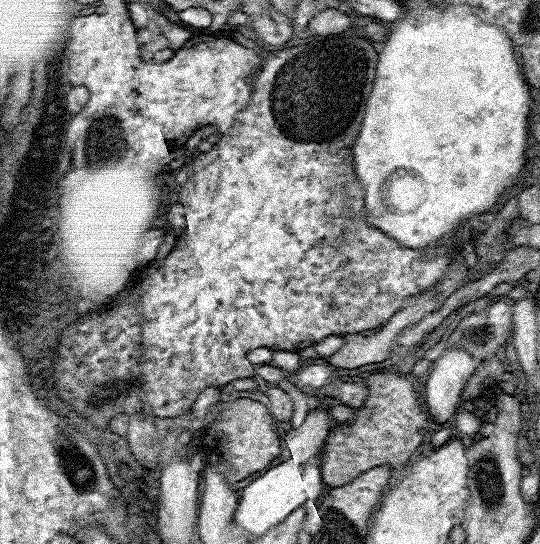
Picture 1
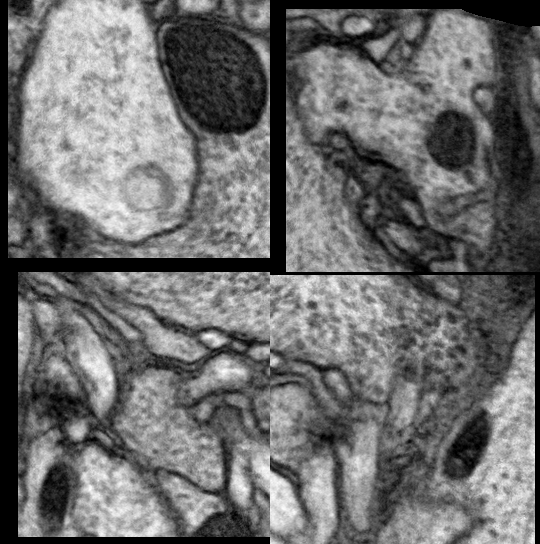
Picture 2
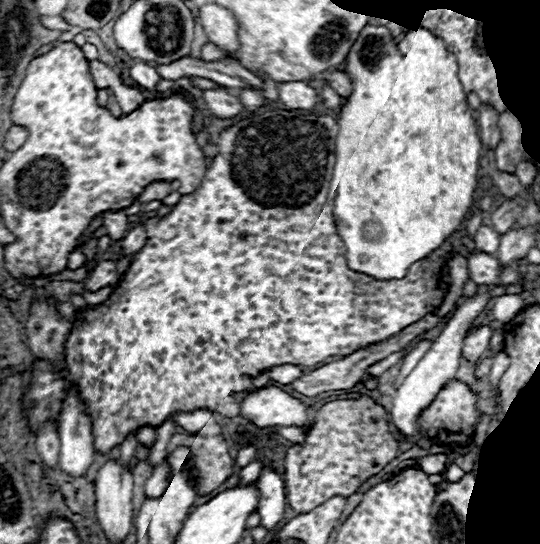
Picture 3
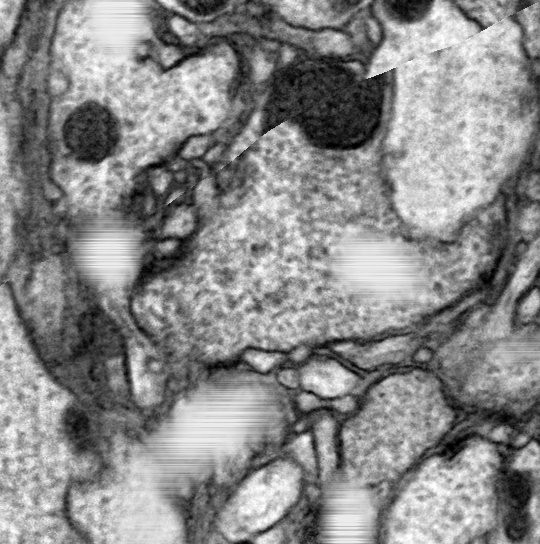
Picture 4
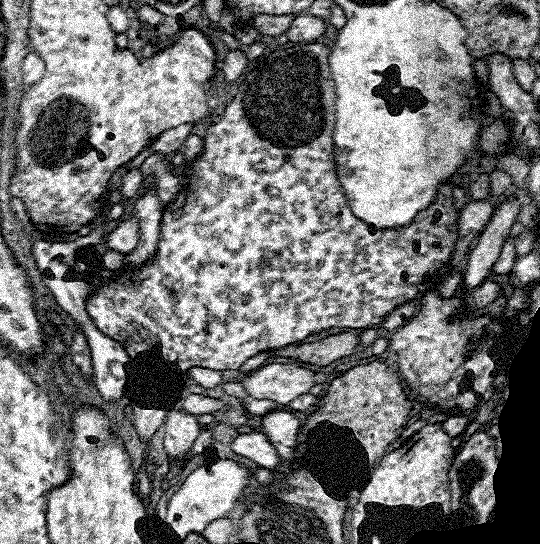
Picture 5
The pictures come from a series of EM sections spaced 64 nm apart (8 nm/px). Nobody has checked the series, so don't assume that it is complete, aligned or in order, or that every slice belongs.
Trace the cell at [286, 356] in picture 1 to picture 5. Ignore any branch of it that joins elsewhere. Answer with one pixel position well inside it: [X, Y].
[254, 363]

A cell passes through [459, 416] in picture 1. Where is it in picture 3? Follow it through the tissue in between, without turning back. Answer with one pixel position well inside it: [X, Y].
[438, 465]

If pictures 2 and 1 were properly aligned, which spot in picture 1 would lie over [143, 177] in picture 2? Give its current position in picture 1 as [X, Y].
[406, 179]

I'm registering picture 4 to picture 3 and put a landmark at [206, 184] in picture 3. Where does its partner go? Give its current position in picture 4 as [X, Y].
[238, 141]

